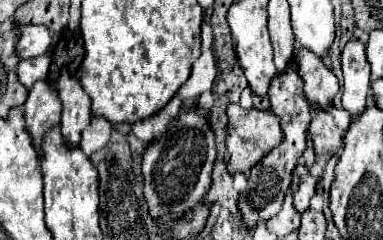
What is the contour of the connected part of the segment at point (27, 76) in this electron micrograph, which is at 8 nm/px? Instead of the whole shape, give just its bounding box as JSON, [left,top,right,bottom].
[17,56,51,90]

